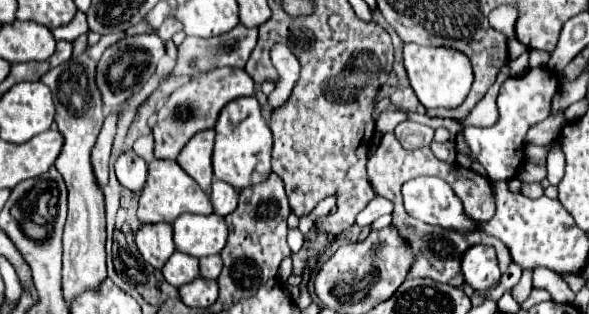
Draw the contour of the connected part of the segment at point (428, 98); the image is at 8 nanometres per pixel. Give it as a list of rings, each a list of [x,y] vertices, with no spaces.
[[[413,42],[403,44],[405,70],[415,90],[419,102],[425,108],[457,108],[469,94],[473,84],[473,68],[469,58],[453,48],[435,48],[435,46],[419,46]]]

